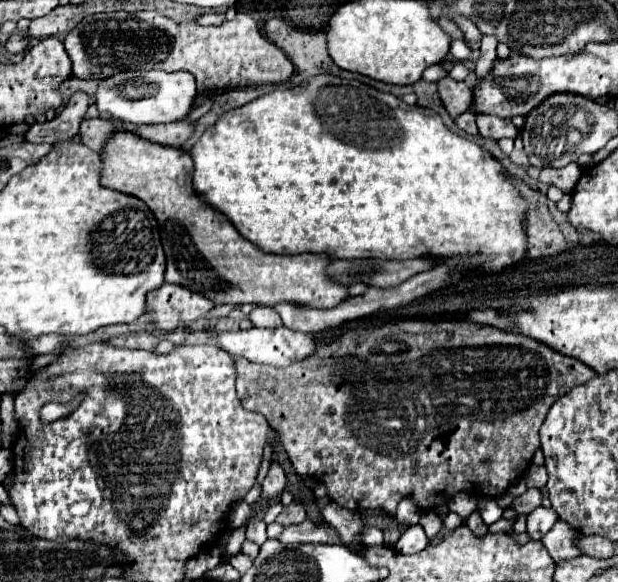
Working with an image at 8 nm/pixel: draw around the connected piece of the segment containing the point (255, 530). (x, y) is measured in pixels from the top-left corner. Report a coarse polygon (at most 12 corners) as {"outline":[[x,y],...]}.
{"outline":[[262,518],[246,524],[246,538],[256,544],[266,542],[266,524]]}

